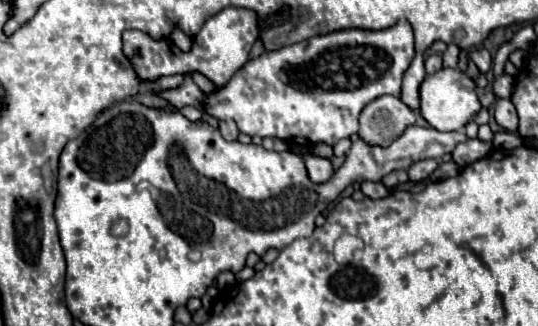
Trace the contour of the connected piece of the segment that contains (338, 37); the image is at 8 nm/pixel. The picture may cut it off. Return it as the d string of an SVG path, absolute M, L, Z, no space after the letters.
M399 22L387 30L337 30L333 34L325 34L325 36L313 36L305 42L299 42L299 44L293 44L293 46L285 46L281 50L275 50L275 52L263 52L261 56L257 56L255 60L247 62L231 80L225 88L221 88L219 92L215 94L209 94L207 100L205 100L205 110L215 116L217 120L235 120L237 126L239 126L239 132L243 134L249 134L249 136L271 136L271 138L279 138L283 142L291 142L291 144L299 144L299 146L307 146L307 144L329 144L329 146L335 146L339 140L343 138L351 138L355 132L357 132L357 118L361 114L361 110L375 98L379 96L385 96L385 94L391 94L391 96L399 96L401 94L401 78L403 78L403 72L409 68L411 60L413 60L413 30L407 22Z

